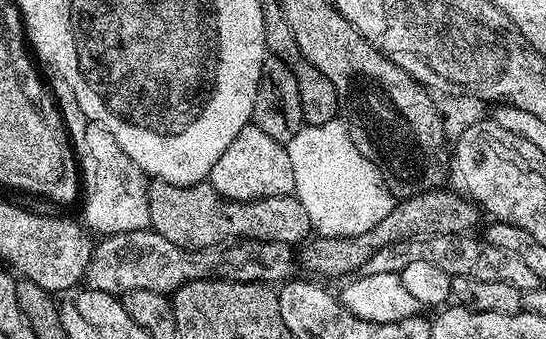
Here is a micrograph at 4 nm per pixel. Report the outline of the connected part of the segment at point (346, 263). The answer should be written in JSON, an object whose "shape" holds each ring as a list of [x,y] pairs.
{"shape":[[[440,188],[412,194],[396,201],[389,216],[385,216],[381,224],[373,224],[369,232],[361,232],[357,236],[348,238],[316,237],[315,242],[308,241],[302,247],[304,248],[303,258],[301,254],[302,269],[304,266],[305,269],[320,274],[320,276],[315,275],[320,279],[339,277],[342,279],[344,276],[351,276],[362,271],[367,265],[369,256],[373,256],[375,252],[381,252],[381,248],[389,244],[397,244],[410,238],[431,238],[434,234],[466,234],[474,231],[474,226],[479,222],[479,214],[481,215],[480,207],[464,197],[462,193],[454,194],[453,191],[447,189]]]}

